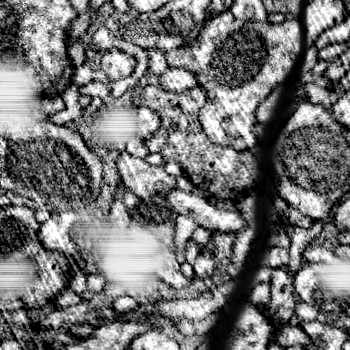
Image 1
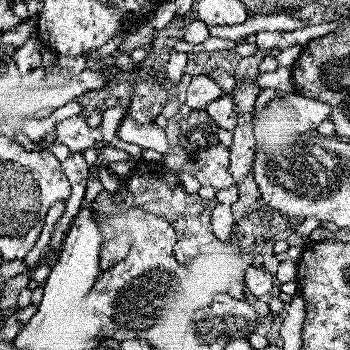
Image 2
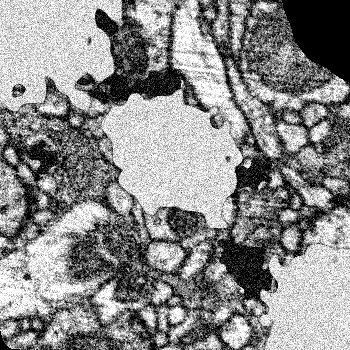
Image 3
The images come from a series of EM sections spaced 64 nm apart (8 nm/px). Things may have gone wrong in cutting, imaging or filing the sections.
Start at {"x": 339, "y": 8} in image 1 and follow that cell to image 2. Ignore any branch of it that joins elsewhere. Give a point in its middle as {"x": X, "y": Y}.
{"x": 78, "y": 267}

